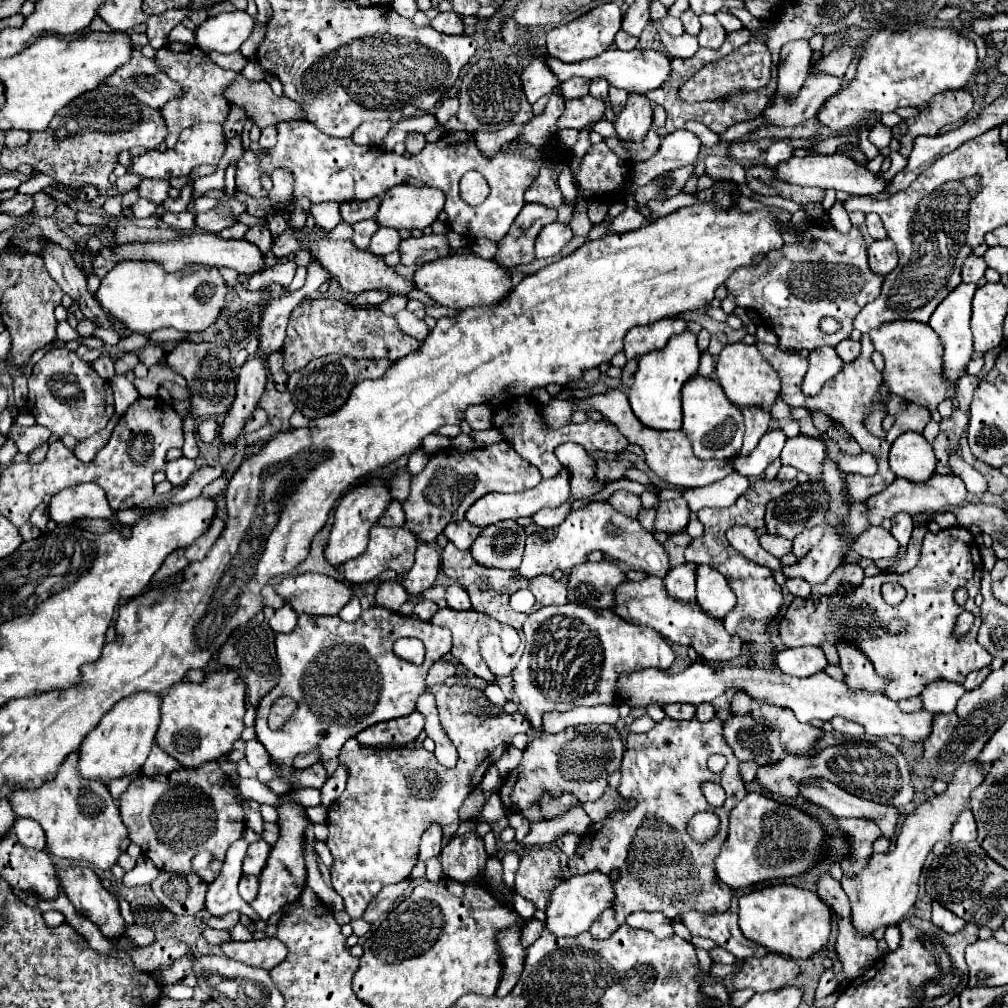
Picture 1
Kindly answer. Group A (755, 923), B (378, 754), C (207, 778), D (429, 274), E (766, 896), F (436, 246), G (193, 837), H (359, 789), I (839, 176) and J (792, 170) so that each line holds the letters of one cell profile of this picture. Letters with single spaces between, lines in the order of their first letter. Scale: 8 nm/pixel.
A E
B H
C G
D
F
I J

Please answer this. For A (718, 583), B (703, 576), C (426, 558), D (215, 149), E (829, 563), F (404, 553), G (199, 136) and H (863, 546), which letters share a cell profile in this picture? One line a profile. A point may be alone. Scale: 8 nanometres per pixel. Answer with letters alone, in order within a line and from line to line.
A B
C
D G
E
F
H

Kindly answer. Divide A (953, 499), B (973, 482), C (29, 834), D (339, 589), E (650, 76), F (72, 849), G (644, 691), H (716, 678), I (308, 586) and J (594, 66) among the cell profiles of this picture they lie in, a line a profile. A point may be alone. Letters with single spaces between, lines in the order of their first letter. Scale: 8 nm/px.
A
B
C
D I
E J
F
G H

